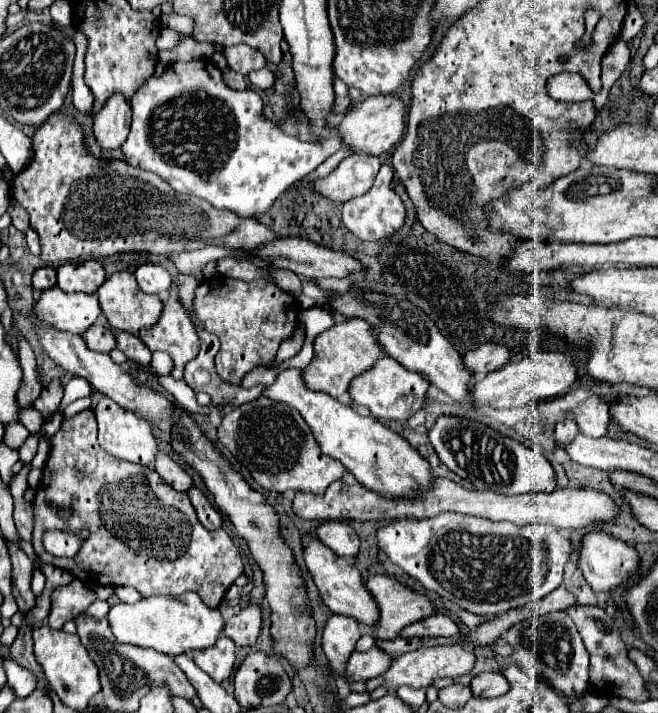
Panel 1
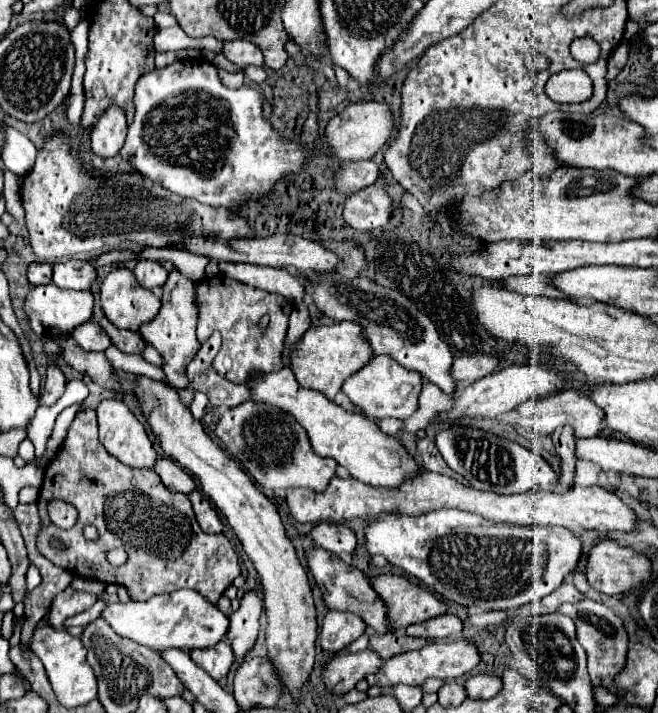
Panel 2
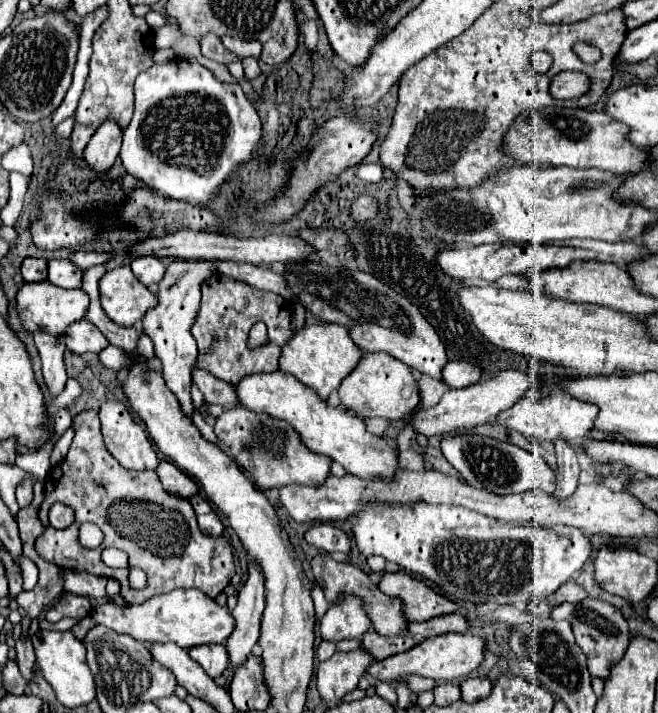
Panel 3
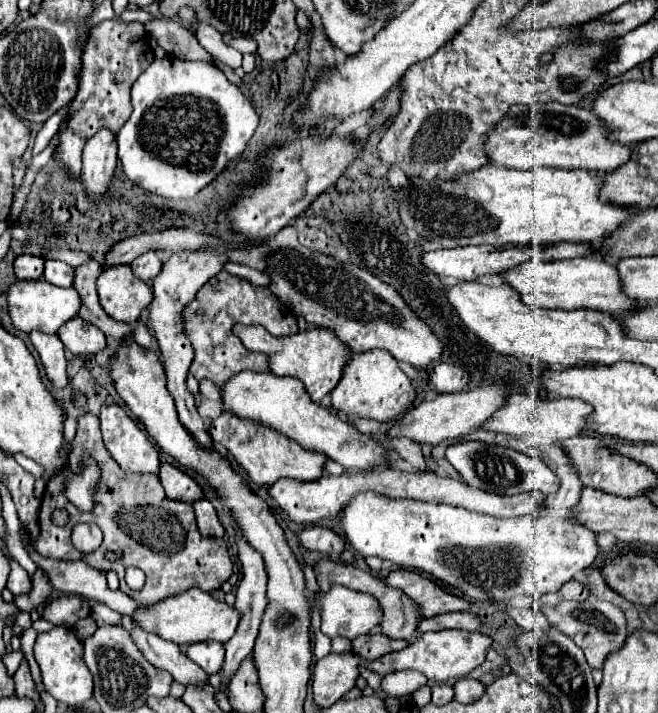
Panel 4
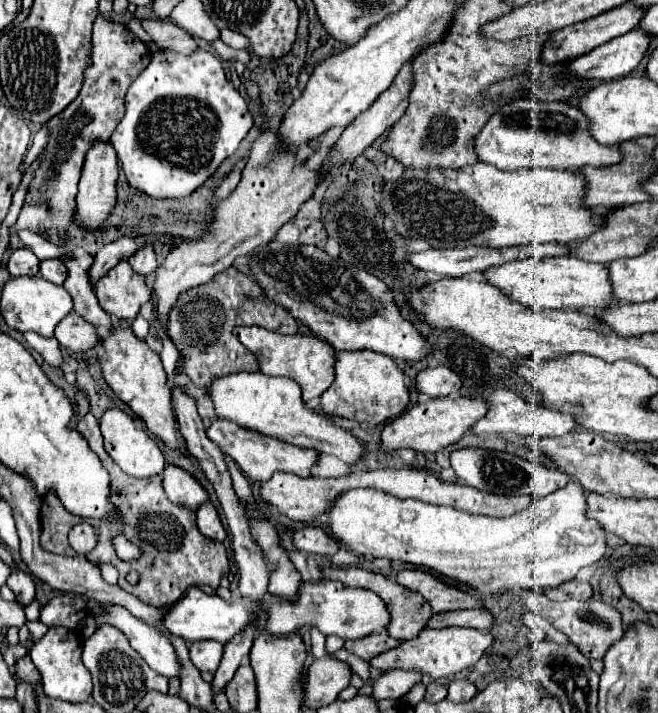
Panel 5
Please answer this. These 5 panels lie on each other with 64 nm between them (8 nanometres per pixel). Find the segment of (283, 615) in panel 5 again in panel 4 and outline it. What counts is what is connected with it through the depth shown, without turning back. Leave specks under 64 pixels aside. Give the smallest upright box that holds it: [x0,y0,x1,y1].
[312,586,382,638]

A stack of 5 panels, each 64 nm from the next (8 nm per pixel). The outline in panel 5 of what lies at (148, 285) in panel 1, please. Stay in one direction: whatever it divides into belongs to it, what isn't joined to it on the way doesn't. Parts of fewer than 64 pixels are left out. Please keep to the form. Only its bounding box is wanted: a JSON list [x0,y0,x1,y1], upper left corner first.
[128,246,158,276]

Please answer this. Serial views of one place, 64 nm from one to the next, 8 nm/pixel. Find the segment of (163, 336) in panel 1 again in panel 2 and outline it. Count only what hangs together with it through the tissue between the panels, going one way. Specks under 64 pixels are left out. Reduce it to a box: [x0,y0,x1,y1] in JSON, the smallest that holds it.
[140,270,200,388]

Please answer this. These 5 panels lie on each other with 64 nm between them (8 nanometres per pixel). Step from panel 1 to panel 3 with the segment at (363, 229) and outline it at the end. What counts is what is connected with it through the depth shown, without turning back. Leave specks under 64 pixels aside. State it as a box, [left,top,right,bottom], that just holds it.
[350,196,378,222]

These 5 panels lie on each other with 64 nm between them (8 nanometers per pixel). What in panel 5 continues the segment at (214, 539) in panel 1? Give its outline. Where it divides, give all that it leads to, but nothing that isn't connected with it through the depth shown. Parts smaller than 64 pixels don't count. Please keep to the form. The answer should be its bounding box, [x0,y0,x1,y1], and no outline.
[40,412,230,606]

